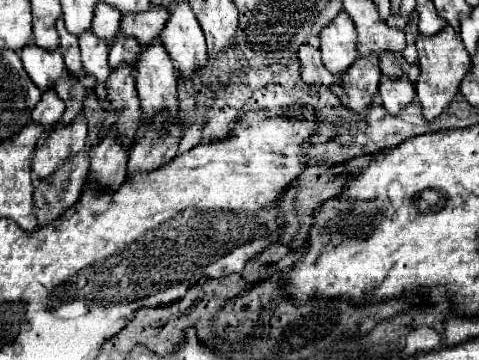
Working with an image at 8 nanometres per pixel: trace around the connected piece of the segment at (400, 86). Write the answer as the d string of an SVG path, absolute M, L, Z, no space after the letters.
M382 77L380 83L380 97L384 101L384 107L390 115L398 115L406 105L410 105L416 97L416 89L408 79L396 79L390 81L388 77Z

